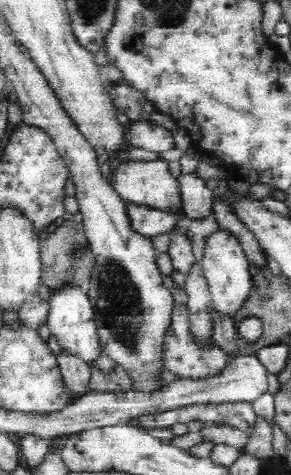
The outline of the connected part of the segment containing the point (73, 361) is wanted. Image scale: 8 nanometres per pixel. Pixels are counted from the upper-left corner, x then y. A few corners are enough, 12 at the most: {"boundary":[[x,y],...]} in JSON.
{"boundary":[[66,348],[57,360],[76,396],[87,392],[91,366]]}

